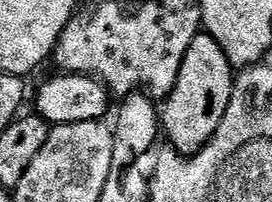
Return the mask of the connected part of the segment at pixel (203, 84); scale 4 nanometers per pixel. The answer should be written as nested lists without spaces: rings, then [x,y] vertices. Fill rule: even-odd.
[[[200,31],[189,43],[189,51],[185,55],[185,63],[181,63],[181,75],[173,87],[173,91],[161,105],[161,129],[169,140],[170,148],[185,157],[200,153],[209,139],[221,127],[221,119],[225,119],[225,111],[231,102],[235,90],[236,70],[229,63],[225,51],[206,31]]]

